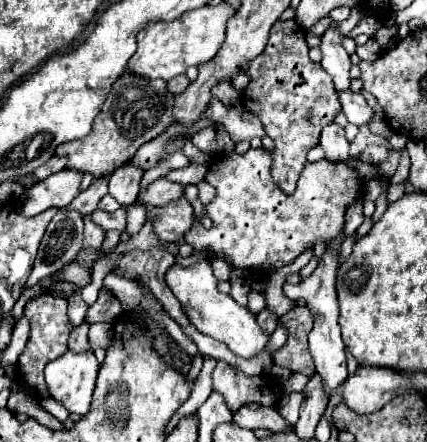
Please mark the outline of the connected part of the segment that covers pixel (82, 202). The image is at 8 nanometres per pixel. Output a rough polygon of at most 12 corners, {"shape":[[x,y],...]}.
{"shape":[[106,178],[94,180],[88,190],[66,206],[82,216],[92,214],[106,196]]}

